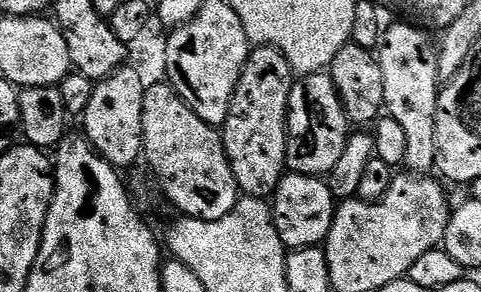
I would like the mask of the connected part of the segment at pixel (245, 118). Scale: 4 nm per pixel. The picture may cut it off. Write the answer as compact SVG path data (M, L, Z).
M257 46L250 51L247 62L241 71L239 82L233 91L233 97L227 110L227 118L220 129L221 141L229 159L231 174L238 189L244 195L258 198L268 197L275 191L277 183L287 172L285 167L285 123L289 120L289 95L295 83L295 73L287 58L274 48Z

